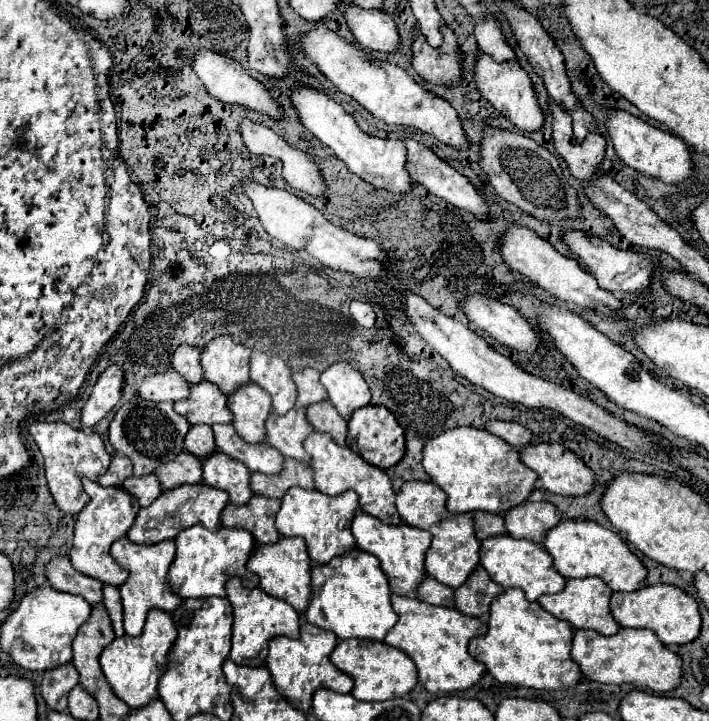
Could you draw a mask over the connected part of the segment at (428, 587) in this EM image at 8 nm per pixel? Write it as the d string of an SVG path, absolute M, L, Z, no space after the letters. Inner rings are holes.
M426 575L422 579L422 583L416 589L418 597L430 605L444 605L444 607L452 607L452 589L446 587L444 583L438 583L436 579L432 579L430 575Z

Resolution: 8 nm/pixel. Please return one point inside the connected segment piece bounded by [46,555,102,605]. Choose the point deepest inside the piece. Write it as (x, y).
(61, 575)

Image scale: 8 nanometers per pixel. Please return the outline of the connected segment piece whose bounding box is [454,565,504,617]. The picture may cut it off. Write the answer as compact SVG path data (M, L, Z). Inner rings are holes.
M478 565L470 579L454 591L454 607L470 617L486 617L490 601L502 591L504 587L494 583L484 567Z

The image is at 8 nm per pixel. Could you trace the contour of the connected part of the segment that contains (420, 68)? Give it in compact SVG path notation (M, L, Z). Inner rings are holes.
M418 25L414 27L412 41L412 67L420 77L434 85L454 85L460 83L460 61L462 53L458 49L456 35L448 25L440 25L440 33L444 37L440 47L432 47L424 35L420 35Z

